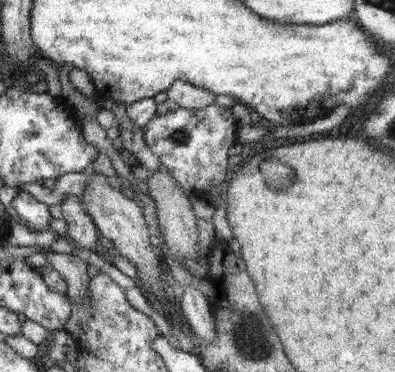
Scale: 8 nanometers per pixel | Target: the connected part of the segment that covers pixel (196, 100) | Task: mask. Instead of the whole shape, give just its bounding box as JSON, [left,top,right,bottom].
[166,80,216,111]

